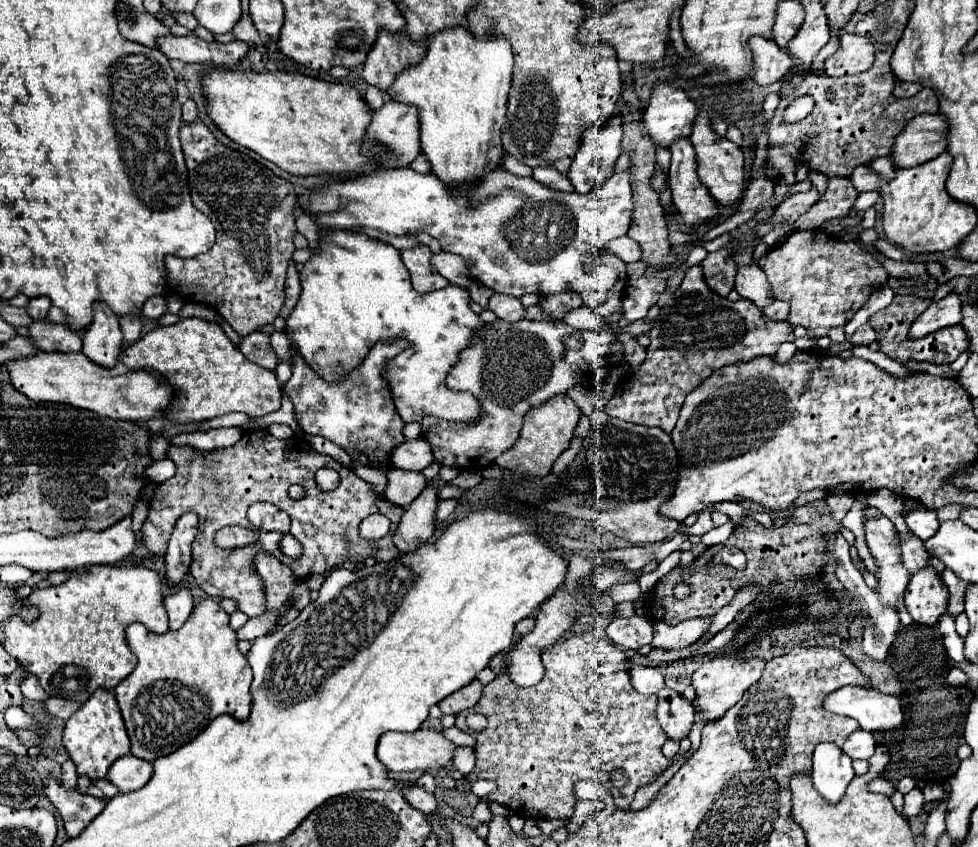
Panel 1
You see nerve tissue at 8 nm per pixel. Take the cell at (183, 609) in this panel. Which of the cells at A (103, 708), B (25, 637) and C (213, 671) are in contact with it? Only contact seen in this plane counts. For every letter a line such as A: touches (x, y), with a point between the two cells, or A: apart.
A: apart
B: touches (167, 613)
C: touches (185, 621)

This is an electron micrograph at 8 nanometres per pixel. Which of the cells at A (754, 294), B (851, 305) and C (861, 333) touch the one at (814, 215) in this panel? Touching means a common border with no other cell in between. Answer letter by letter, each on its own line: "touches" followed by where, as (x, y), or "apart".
A: apart
B: touches (806, 230)
C: apart

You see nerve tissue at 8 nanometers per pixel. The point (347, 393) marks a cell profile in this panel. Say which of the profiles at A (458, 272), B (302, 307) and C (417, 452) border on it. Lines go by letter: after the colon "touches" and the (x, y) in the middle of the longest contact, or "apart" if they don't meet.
A: apart
B: touches (358, 364)
C: touches (393, 451)

